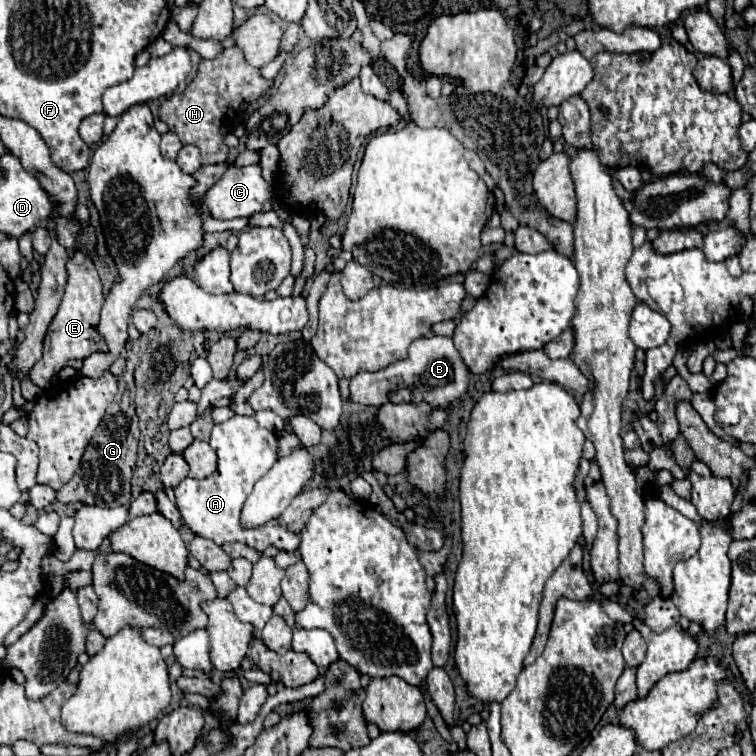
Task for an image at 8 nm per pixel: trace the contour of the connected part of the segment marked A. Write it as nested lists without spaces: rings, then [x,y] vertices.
[[[236,415],[222,425],[214,425],[210,447],[218,455],[218,469],[206,479],[184,479],[176,489],[176,505],[180,505],[180,513],[190,527],[192,533],[212,539],[214,543],[234,543],[242,541],[256,551],[264,551],[268,545],[274,545],[282,551],[296,551],[298,549],[298,533],[290,533],[278,525],[278,519],[258,527],[258,529],[244,529],[240,527],[240,511],[250,495],[254,483],[268,473],[268,469],[276,463],[278,453],[278,437],[276,433],[260,427],[254,417]]]

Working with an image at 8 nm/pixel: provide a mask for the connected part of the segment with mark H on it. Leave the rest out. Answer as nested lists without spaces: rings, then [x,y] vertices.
[[[230,47],[230,49],[224,49],[214,59],[200,59],[194,79],[186,85],[182,93],[174,93],[160,105],[158,117],[170,127],[172,133],[180,137],[184,145],[190,143],[202,151],[204,165],[226,163],[230,149],[224,145],[222,139],[230,131],[230,121],[238,109],[238,103],[256,101],[272,85],[274,85],[274,79],[264,79],[256,67],[244,61],[238,47]]]

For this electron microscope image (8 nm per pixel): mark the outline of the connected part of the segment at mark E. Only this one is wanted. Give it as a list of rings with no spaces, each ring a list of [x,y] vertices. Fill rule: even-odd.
[[[80,251],[72,253],[66,269],[68,269],[66,293],[62,297],[62,303],[58,307],[58,313],[56,313],[54,321],[48,327],[48,333],[46,333],[46,339],[44,339],[42,359],[30,369],[30,379],[40,389],[44,389],[68,361],[86,359],[92,351],[106,349],[106,345],[102,345],[102,337],[98,337],[98,331],[96,331],[96,325],[98,325],[98,319],[100,319],[100,309],[102,309],[102,303],[104,303],[102,283],[100,283],[98,271],[96,271],[92,259],[88,259]]]

